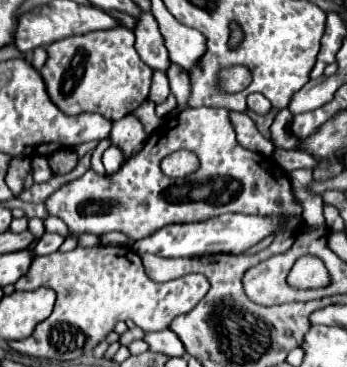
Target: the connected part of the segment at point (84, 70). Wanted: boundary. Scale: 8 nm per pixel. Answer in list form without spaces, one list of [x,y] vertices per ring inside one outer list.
[[[122,26],[51,43],[47,47],[49,57],[41,69],[51,101],[65,115],[99,113],[109,121],[119,121],[133,113],[147,99],[153,77],[153,69],[141,63],[134,45],[134,31]]]

